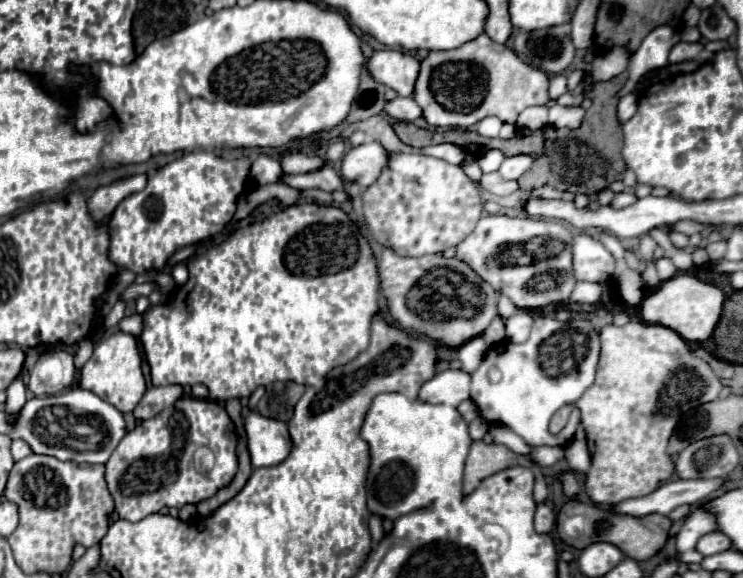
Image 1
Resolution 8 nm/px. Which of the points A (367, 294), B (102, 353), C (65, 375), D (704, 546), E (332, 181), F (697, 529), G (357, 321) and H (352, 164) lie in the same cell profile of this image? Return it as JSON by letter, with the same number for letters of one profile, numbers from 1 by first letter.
{"A":1,"B":2,"C":3,"D":4,"E":5,"F":6,"G":1,"H":7}

